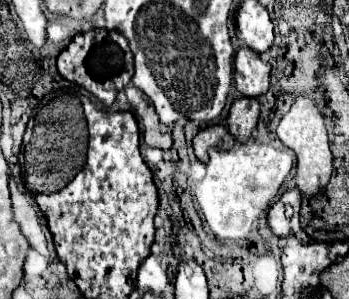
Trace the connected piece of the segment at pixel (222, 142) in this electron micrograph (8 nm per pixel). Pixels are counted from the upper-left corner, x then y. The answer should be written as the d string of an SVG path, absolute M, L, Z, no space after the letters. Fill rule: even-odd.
M211 124L207 128L201 128L197 132L197 136L193 138L193 150L195 156L203 162L209 160L209 150L217 148L217 150L227 150L235 144L235 138L229 134L229 130L223 124Z

